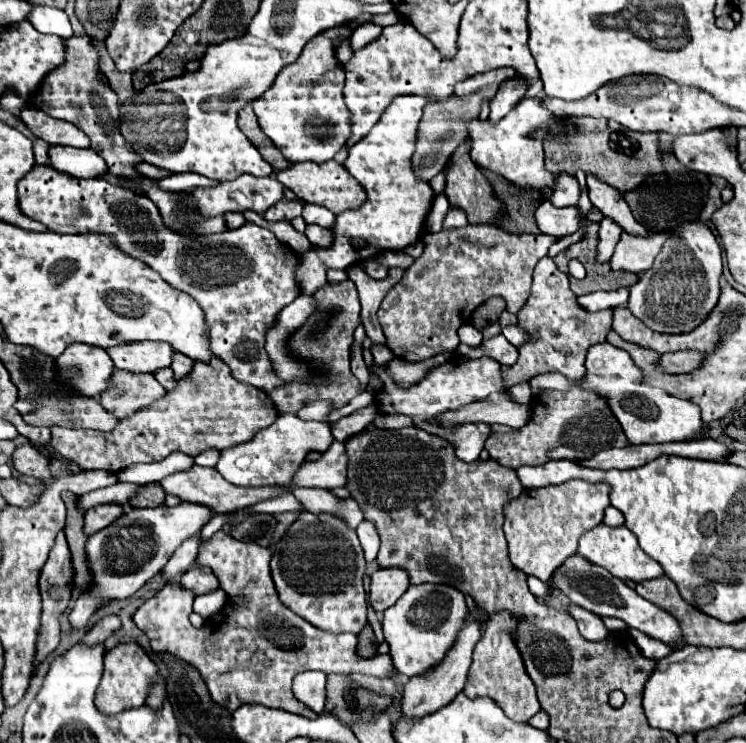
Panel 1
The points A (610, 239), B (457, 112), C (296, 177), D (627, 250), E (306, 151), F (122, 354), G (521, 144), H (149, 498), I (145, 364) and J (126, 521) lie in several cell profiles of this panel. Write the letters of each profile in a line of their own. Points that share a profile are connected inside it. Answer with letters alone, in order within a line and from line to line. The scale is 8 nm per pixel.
A
B
C
D
E
F I
G
H
J

